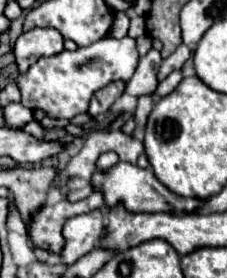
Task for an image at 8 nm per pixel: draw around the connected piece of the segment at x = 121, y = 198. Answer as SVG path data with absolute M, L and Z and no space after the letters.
M120 161L114 167L110 167L108 171L96 171L90 179L92 191L100 191L104 195L104 205L116 207L118 203L124 205L126 211L130 213L158 213L158 211L194 211L202 201L200 199L184 199L174 195L170 189L166 189L156 175L152 173L152 169L142 169L138 165Z

